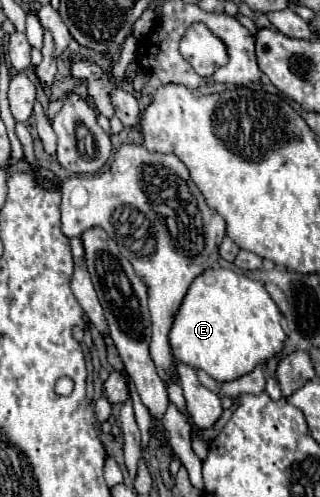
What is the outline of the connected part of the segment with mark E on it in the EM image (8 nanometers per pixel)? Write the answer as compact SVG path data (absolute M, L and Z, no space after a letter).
M207 269L191 283L187 295L181 301L179 311L173 317L173 325L169 331L169 345L171 353L179 363L185 363L193 369L203 369L215 381L235 381L253 371L255 365L265 363L267 359L275 357L283 349L285 331L281 329L281 311L277 309L275 301L265 291L263 283L235 273L231 269Z

